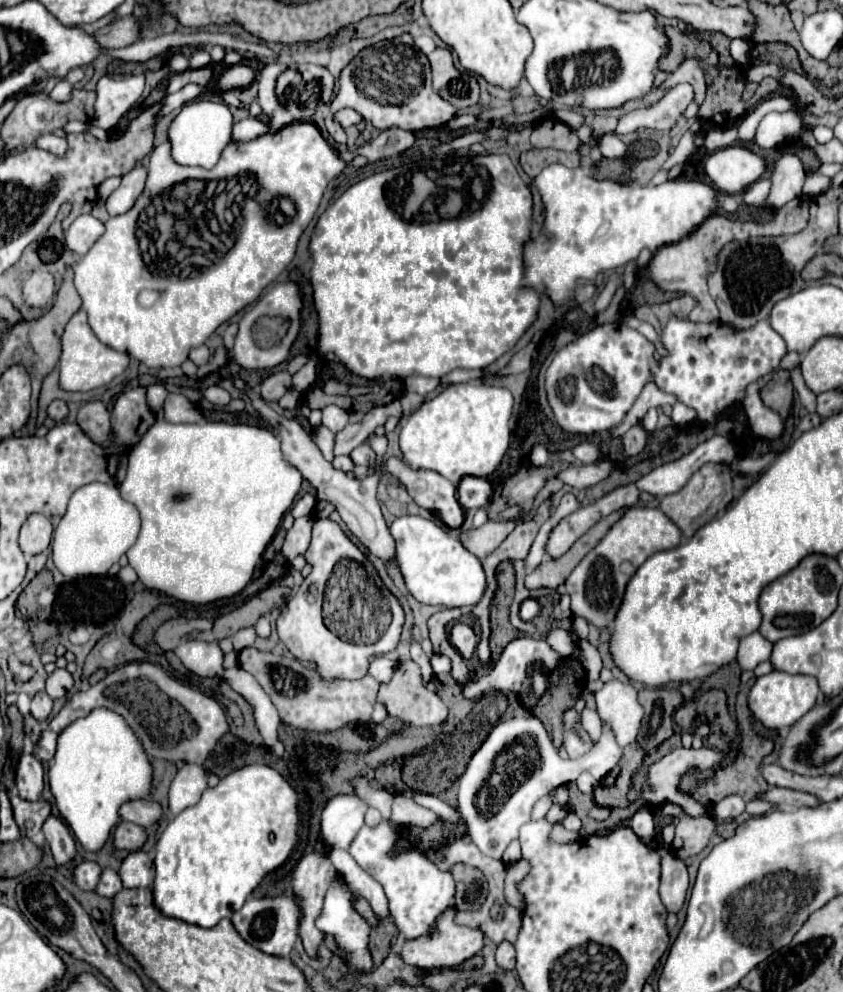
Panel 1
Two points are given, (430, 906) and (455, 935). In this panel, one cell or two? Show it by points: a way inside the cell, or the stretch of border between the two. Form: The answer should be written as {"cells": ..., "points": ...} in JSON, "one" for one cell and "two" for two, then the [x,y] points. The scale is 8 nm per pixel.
{"cells":"two","points":[[402,942],[421,939],[425,938],[426,936],[433,935],[433,927],[434,924],[437,923],[438,918],[448,908],[453,907]]}

